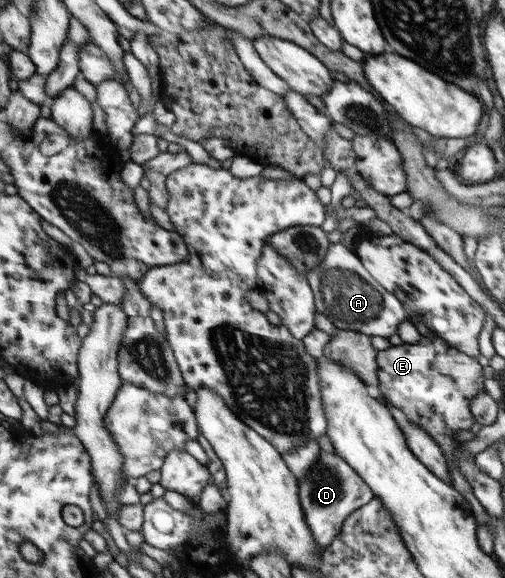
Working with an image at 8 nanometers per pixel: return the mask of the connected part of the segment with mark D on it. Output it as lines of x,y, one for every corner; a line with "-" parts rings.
321,450
318,462
299,480
299,496
303,511
306,513
307,525
311,535
321,548
326,548
340,532
345,518
356,508
368,504
374,493
357,475
357,472
335,451
327,453

